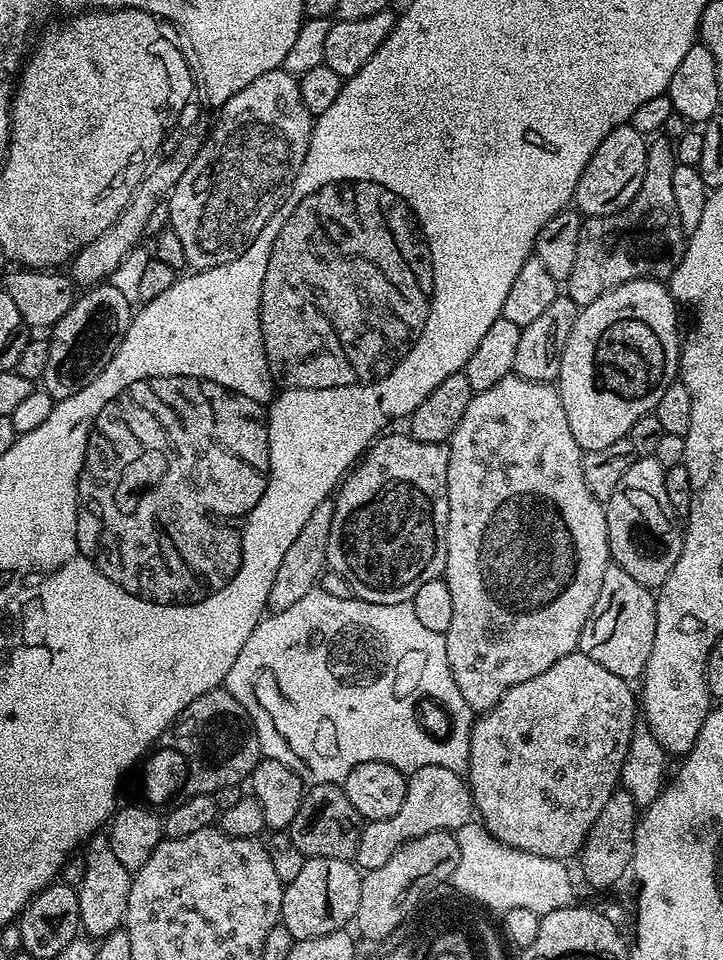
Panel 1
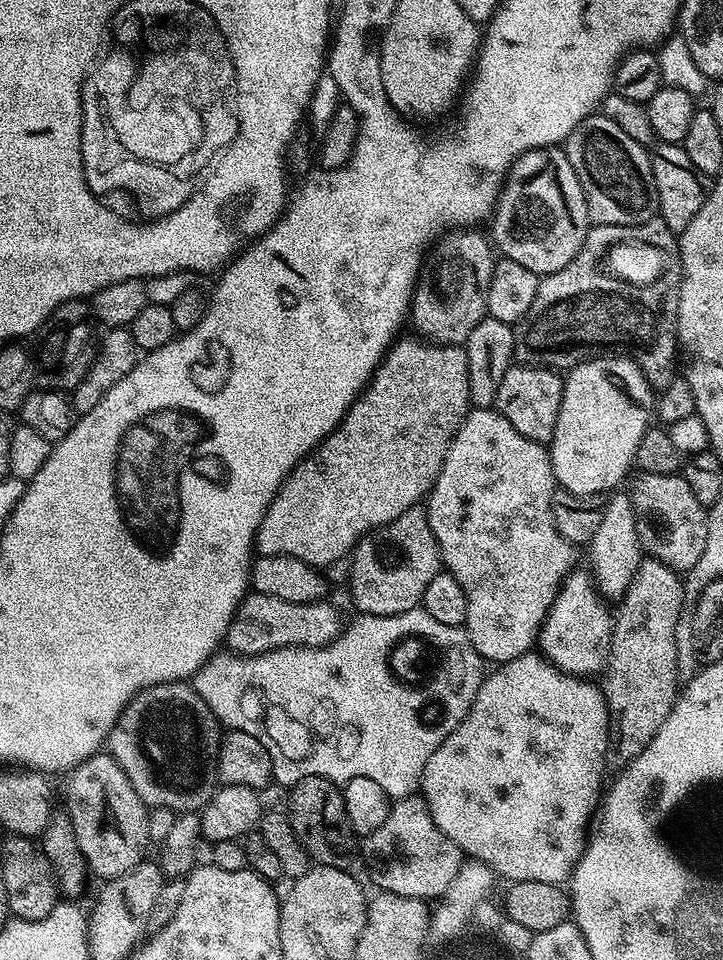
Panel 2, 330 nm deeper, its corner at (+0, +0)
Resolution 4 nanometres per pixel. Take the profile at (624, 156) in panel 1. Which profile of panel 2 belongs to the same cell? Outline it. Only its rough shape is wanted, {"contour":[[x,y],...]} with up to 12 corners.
{"contour":[[603,114],[562,147],[593,225],[657,215],[649,149]]}

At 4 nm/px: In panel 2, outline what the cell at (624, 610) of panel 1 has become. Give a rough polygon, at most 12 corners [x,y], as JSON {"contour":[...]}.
{"contour":[[616,490],[586,551],[600,595],[623,597],[642,559],[631,495]]}

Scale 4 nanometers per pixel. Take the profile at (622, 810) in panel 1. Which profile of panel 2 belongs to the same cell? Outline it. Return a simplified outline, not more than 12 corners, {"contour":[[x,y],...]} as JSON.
{"contour":[[641,559],[602,680],[613,741],[649,744],[678,695],[681,577]]}

